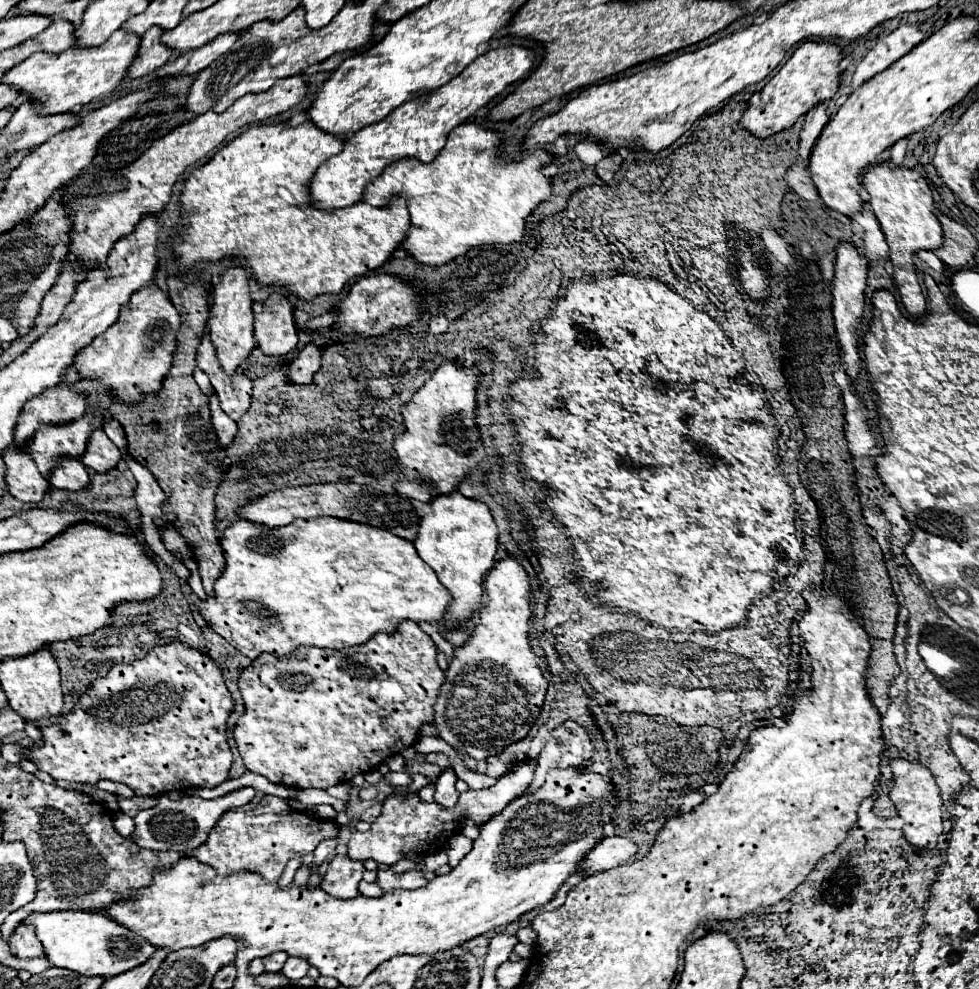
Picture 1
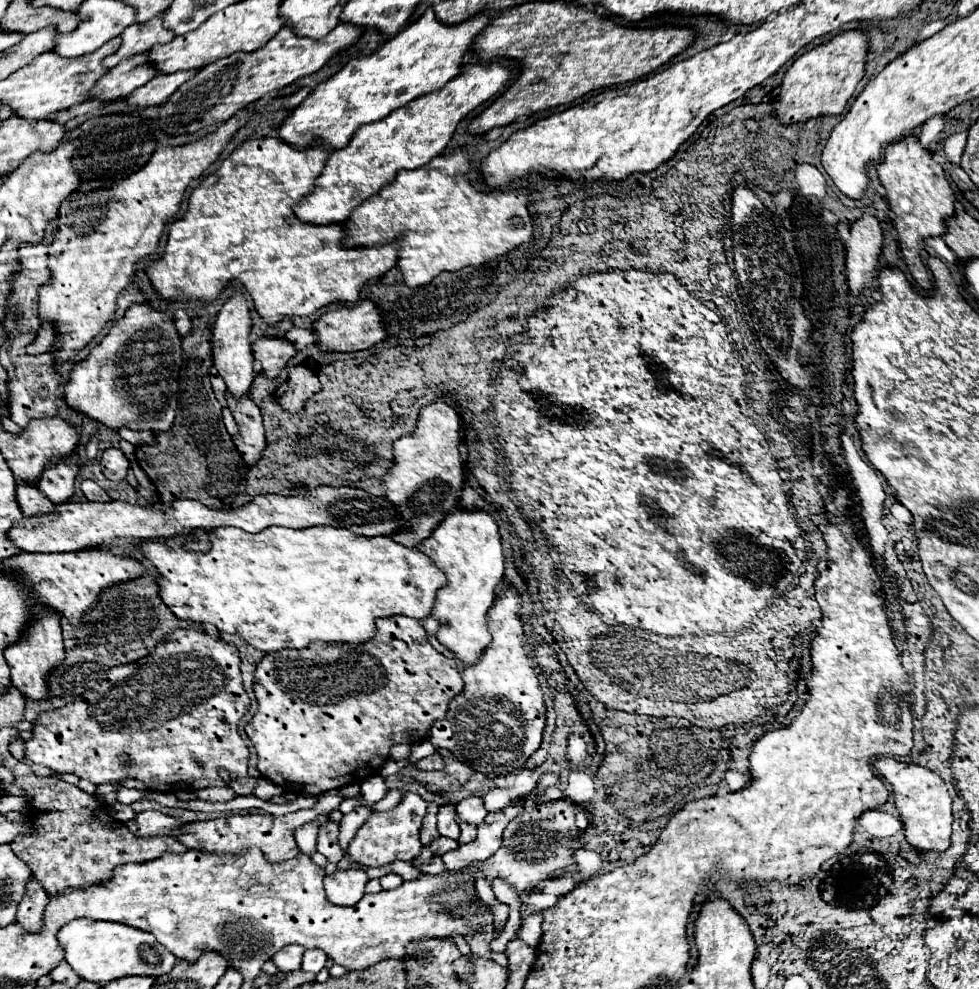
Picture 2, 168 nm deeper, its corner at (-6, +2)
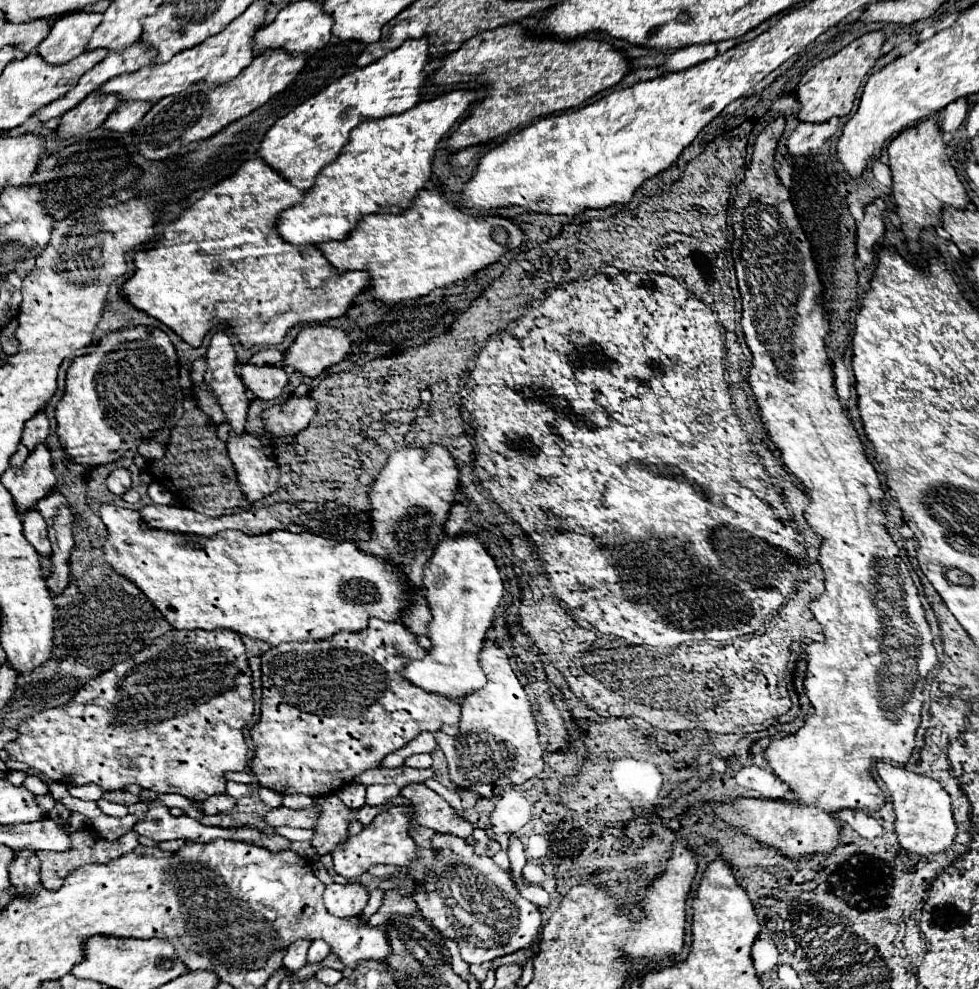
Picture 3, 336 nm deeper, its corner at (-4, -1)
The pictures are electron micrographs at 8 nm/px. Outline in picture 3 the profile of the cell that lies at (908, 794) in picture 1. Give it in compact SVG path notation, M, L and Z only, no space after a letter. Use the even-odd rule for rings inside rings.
M879 761L877 773L887 785L887 789L891 791L893 811L895 811L895 833L897 833L899 845L907 853L915 853L915 855L931 855L931 853L949 849L955 839L957 827L953 821L951 799L947 791L935 779L911 773L891 763Z

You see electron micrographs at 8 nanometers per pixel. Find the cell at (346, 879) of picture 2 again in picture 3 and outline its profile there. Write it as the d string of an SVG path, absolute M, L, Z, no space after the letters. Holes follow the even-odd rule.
M359 883L347 885L327 885L325 889L325 907L335 917L359 917L369 901L369 893Z

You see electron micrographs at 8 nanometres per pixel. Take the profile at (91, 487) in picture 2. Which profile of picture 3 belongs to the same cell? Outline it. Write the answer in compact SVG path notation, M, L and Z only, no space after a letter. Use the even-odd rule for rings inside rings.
M101 505L99 513L109 531L107 545L103 547L105 561L113 571L135 583L173 629L233 629L271 645L325 639L339 631L365 629L371 615L383 621L397 621L409 597L405 575L395 565L361 553L349 541L331 541L315 533L297 535L291 531L273 531L257 537L241 531L221 531L213 537L201 537L153 529L133 509Z

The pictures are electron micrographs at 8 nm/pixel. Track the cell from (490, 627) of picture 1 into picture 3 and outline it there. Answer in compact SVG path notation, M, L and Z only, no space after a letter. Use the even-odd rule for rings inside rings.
M485 643L479 661L487 675L487 685L465 697L461 703L459 735L449 737L437 731L435 739L447 757L449 779L459 789L489 799L495 795L495 785L521 785L541 773L543 751L537 739L537 723L533 719L531 703L523 685L515 677L505 651L495 643Z

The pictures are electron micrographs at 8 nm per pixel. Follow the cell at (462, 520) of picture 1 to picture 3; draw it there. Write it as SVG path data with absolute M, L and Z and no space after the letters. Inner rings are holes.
M459 535L445 537L437 545L429 565L425 565L423 583L433 615L433 621L427 625L431 649L421 661L411 661L403 669L403 679L427 693L457 701L485 685L479 651L493 623L493 613L501 601L499 593L505 591L503 581L495 559L485 551L481 541L475 535Z

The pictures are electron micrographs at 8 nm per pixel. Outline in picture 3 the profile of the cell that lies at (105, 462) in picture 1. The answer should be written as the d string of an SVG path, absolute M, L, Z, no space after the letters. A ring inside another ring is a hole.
M115 469L111 475L109 475L109 479L107 479L107 487L109 487L109 491L111 493L115 493L115 495L123 495L123 493L127 493L129 489L131 489L131 479L129 479L129 471L127 469Z

